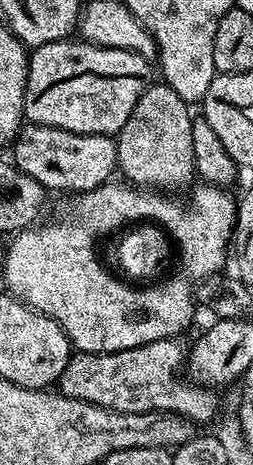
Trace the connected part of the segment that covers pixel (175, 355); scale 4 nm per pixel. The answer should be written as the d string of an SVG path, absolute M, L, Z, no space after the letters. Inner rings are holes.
M180 337L164 338L110 354L74 353L61 373L60 393L115 412L162 410L188 418L194 424L209 422L217 414L217 398L213 395L216 393L183 377L187 346L181 341Z

